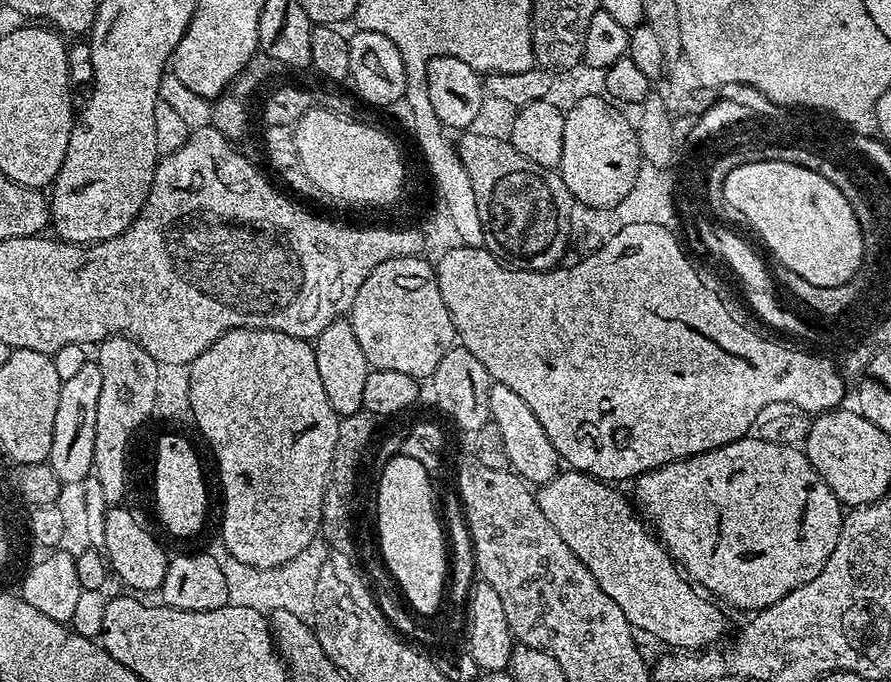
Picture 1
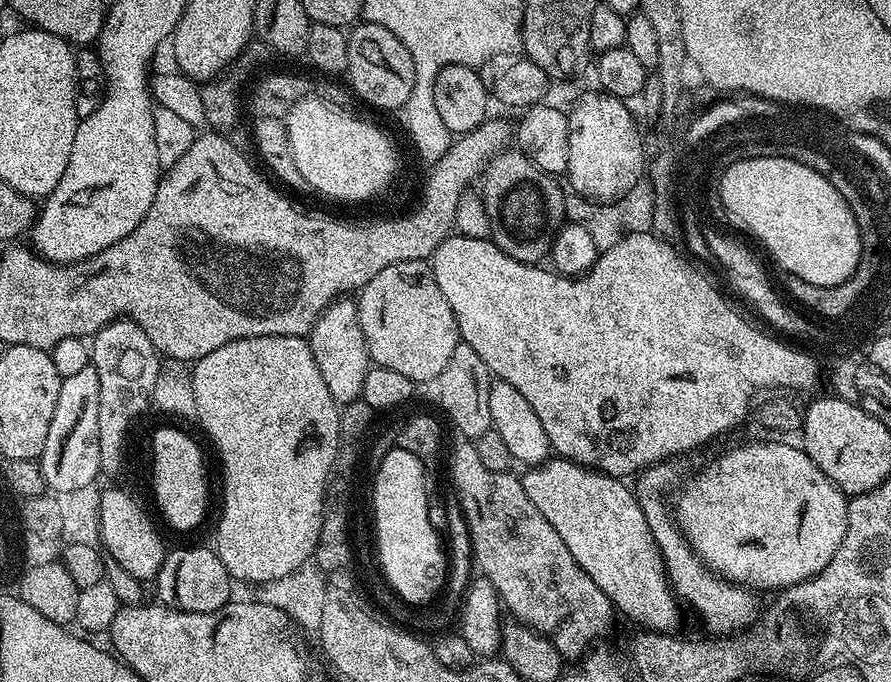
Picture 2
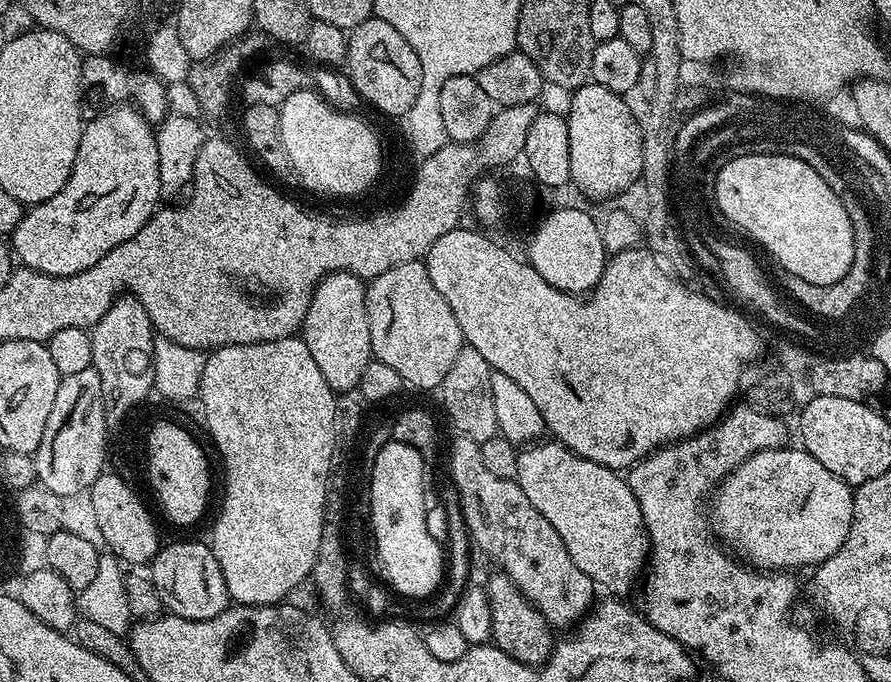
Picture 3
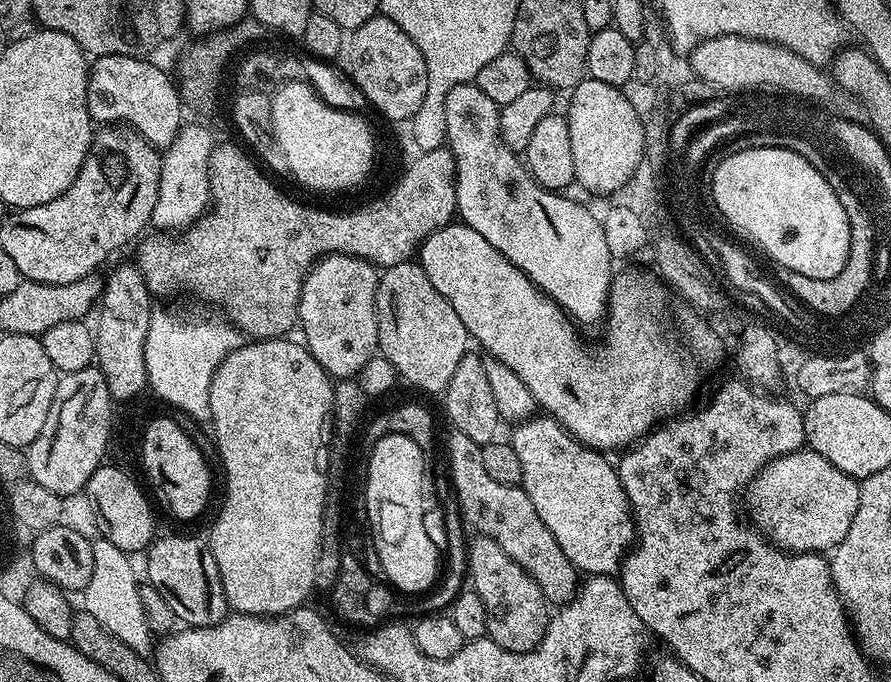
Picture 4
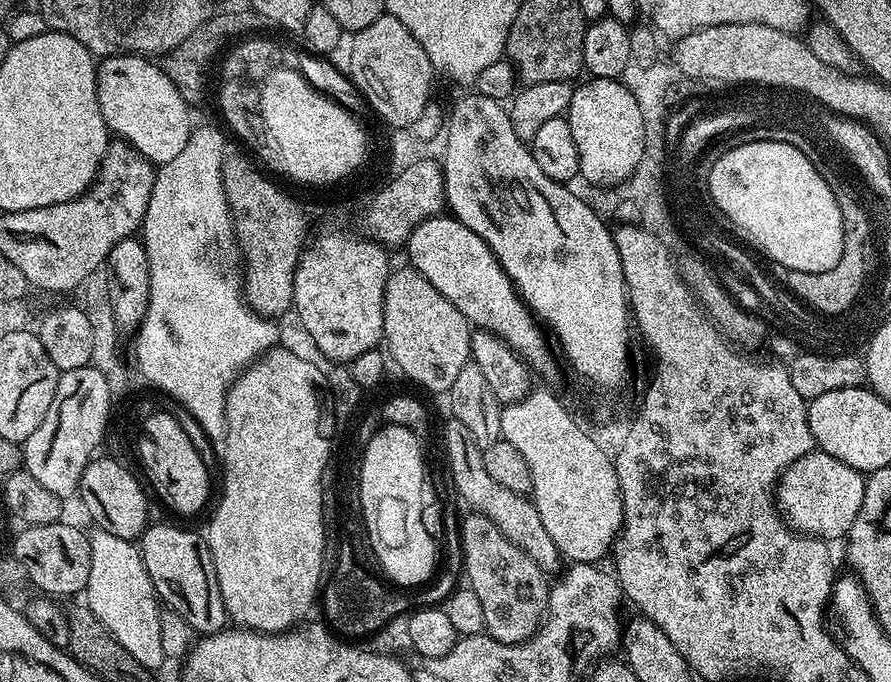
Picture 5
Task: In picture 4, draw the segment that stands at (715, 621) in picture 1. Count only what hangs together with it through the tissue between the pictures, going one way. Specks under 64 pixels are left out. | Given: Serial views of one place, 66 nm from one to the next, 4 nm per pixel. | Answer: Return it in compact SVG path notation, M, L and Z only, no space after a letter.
M536 414L521 420L510 437L514 454L518 454L518 462L522 462L522 478L520 484L524 493L534 502L534 510L538 510L538 518L546 522L550 534L562 546L566 558L581 573L588 576L610 576L619 573L621 563L628 555L638 537L636 520L632 517L632 507L626 498L626 490L620 481L617 465L608 461L609 457L594 448L588 448L575 440L566 430L547 414Z

